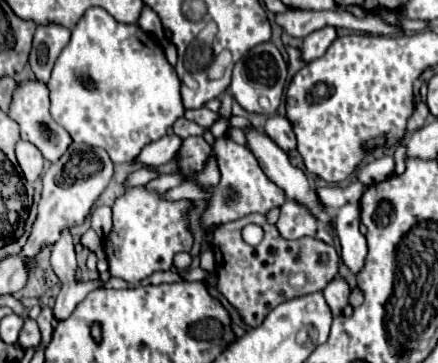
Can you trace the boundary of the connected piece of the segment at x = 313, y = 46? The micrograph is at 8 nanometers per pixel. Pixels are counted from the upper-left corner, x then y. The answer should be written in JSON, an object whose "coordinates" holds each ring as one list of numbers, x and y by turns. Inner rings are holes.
{"coordinates":[[323,27,323,29,317,29,313,33,309,33,305,39,303,39,303,47,301,47,301,61,309,63,317,57,321,57,327,47,331,45,331,41,335,39,335,29,333,27]]}

